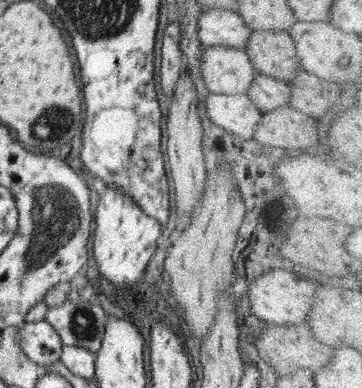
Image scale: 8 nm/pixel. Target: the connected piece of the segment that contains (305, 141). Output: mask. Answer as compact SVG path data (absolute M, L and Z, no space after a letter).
M288 106L267 109L262 113L262 121L256 129L256 138L267 146L295 148L293 153L319 144L317 135L321 122L312 116L294 110Z

